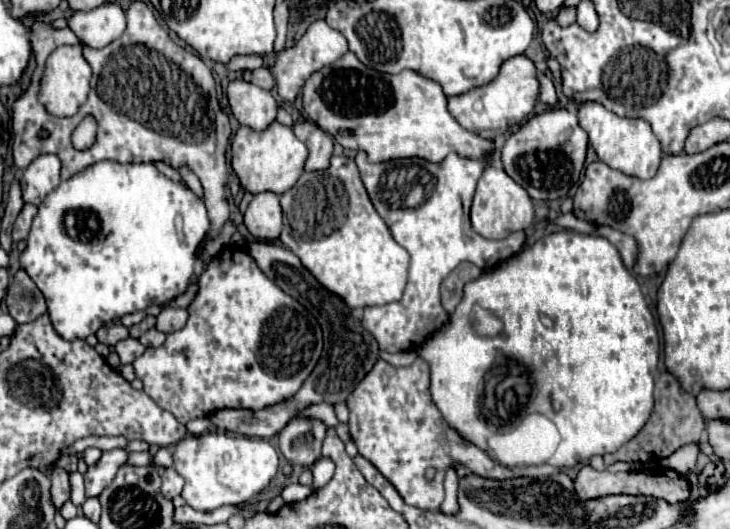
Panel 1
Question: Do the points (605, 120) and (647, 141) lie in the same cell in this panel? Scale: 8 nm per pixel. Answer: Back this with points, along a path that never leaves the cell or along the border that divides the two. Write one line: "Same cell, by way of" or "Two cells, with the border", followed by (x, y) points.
Same cell, by way of (627, 132)

